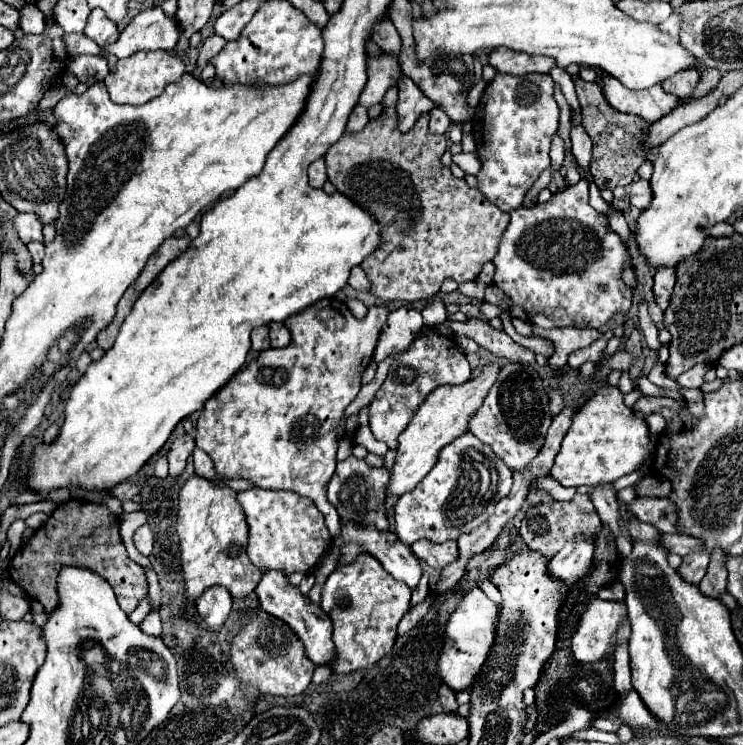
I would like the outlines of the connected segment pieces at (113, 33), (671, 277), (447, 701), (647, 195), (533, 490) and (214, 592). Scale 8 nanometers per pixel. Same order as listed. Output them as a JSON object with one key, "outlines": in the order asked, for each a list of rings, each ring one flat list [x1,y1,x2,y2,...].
{"outlines":[[[93,9,85,27,85,35,91,37,99,47,103,47,117,41,119,29,113,21,109,21,109,17,105,17,103,9]],[[659,269,659,271,655,273,653,293,655,293,657,305,659,305,663,311,669,307,673,287,675,287,675,269]],[[447,685,439,687,439,701,445,707,445,711,457,711,457,699,455,699,455,691,449,689]],[[639,179,639,181,635,181,633,185,629,185,629,201,631,201,631,205,635,205,637,209,643,211,645,205,649,205,651,197,653,197,653,193,651,193,649,181]],[[531,481,531,483,529,483,529,493,527,493,527,501,529,501,529,503,533,503,533,505,539,505,539,503,553,503,555,499,553,499,553,497,551,497,551,495,549,495,547,491,539,489,535,481]],[[209,587,201,597,197,597,197,609,201,619,207,623,209,631,219,631,225,617,231,611,231,595,225,587]]]}

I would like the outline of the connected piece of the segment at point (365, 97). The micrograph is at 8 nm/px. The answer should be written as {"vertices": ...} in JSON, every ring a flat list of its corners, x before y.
{"vertices":[[381,53,377,57,371,55,367,63,369,63,369,79,359,97,359,105,369,109,369,107,381,103,381,99,389,87,397,85,399,77,401,77,401,67,393,53]]}

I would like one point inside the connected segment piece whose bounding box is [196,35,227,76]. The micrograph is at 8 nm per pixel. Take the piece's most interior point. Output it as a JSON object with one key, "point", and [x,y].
{"point":[212,45]}

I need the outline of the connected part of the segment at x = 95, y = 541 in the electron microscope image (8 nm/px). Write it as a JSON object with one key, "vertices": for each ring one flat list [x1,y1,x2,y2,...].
{"vertices":[[79,499,61,503,47,519,47,523,37,529,29,545,21,547,19,553,11,559,9,577,25,591,29,599,39,601,45,607,45,613,51,613,59,601,57,575,63,567,81,567,101,575,113,587,119,607,127,615,135,611,139,601,143,601,147,595,145,569,129,559,119,533,119,517,105,505]]}

